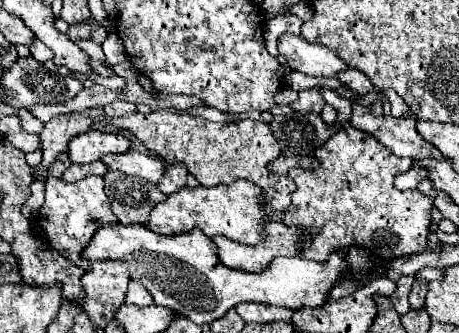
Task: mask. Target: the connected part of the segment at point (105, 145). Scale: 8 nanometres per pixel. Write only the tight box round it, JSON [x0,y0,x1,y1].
[69,130,131,164]

